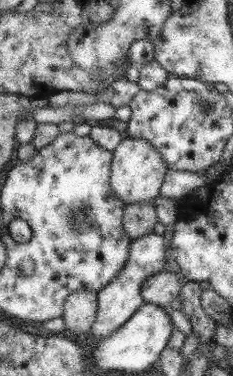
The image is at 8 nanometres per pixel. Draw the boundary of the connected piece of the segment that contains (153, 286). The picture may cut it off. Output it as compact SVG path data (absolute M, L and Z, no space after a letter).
M163 270L155 279L150 278L143 288L143 296L146 304L157 304L161 307L168 307L181 296L183 284L178 274L170 270Z

